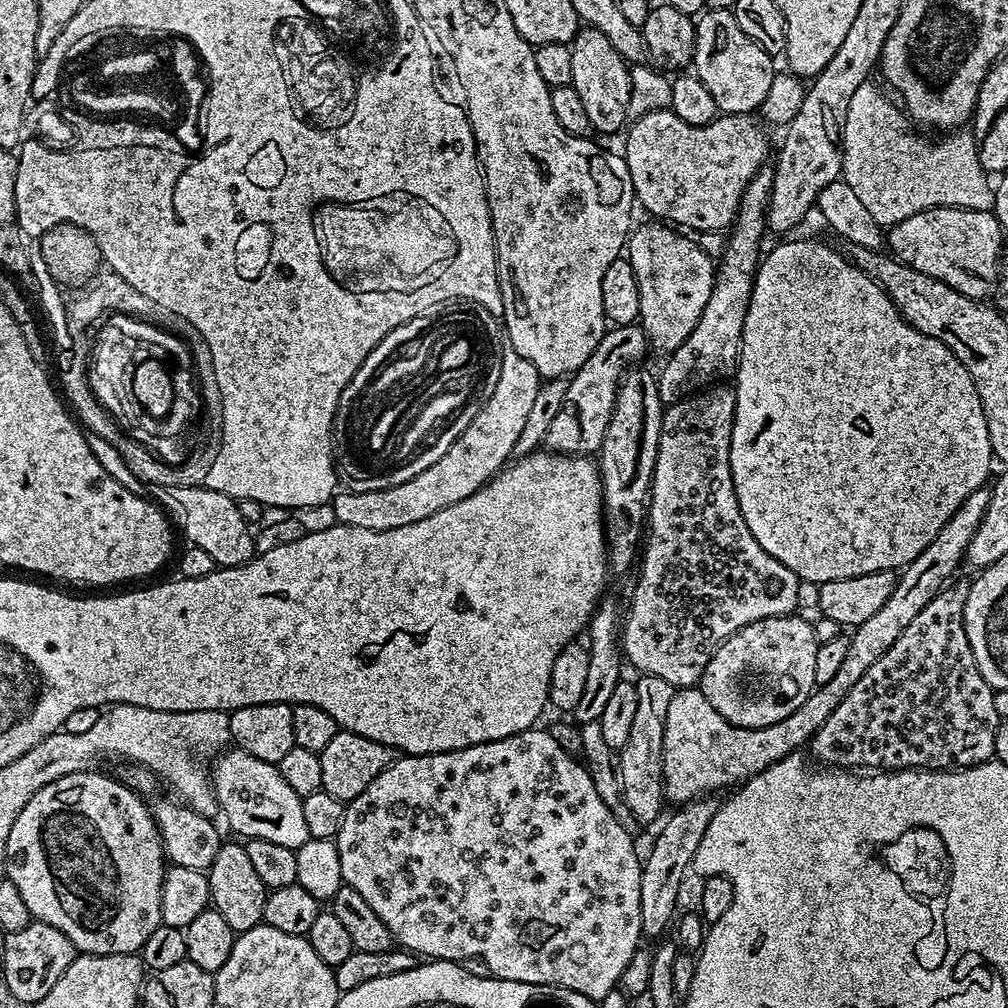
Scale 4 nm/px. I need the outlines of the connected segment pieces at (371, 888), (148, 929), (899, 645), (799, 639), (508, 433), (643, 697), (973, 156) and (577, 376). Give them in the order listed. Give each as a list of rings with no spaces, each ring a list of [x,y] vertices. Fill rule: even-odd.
[[[548,730],[536,731],[519,732],[510,738],[453,752],[435,752],[429,756],[404,754],[393,759],[391,766],[382,770],[358,798],[345,803],[342,826],[335,838],[338,862],[342,862],[340,878],[347,887],[358,890],[374,914],[386,922],[393,941],[417,957],[469,962],[475,956],[484,956],[484,964],[489,968],[485,969],[497,981],[569,988],[599,1002],[618,988],[623,971],[633,966],[636,947],[642,941],[642,856],[636,853],[632,836],[622,821],[614,818],[606,802],[598,798],[598,790],[594,790],[594,782],[590,782],[583,763],[562,750]]]
[[[89,770],[87,772],[75,772],[66,774],[50,786],[42,786],[22,806],[22,814],[14,818],[14,826],[10,826],[10,838],[6,838],[6,878],[18,888],[33,921],[54,926],[54,930],[62,930],[66,938],[70,938],[72,945],[76,947],[77,953],[90,956],[101,956],[102,954],[136,954],[143,949],[146,938],[154,934],[154,930],[162,922],[162,906],[164,905],[164,881],[166,879],[166,857],[164,854],[164,840],[160,837],[160,831],[156,825],[156,819],[152,816],[152,809],[146,803],[145,797],[128,788],[115,775],[103,776],[100,770]]]
[[[949,583],[941,588],[922,614],[902,630],[898,642],[854,682],[850,694],[826,718],[810,741],[821,765],[836,770],[959,770],[985,764],[996,754],[996,729],[1002,721],[994,710],[994,689],[982,678],[964,629],[968,584]]]
[[[800,614],[762,618],[742,626],[742,630],[723,640],[710,662],[706,662],[706,670],[698,685],[702,694],[706,694],[706,702],[710,702],[726,722],[739,728],[765,728],[782,722],[782,718],[790,718],[790,714],[794,714],[817,687],[814,654],[818,641],[812,626],[813,621]]]
[[[501,351],[498,386],[494,386],[494,394],[486,398],[458,439],[443,449],[430,466],[398,486],[369,492],[337,491],[330,501],[336,522],[362,526],[362,530],[396,530],[398,526],[410,526],[410,522],[422,522],[422,518],[430,518],[430,514],[438,514],[438,510],[446,510],[446,506],[454,506],[454,502],[462,502],[462,498],[477,492],[513,459],[514,442],[518,442],[518,434],[522,434],[522,425],[526,423],[541,383],[538,370],[534,370],[533,364],[526,362],[522,354]]]
[[[647,674],[637,675],[634,683],[638,694],[634,722],[631,723],[630,736],[627,738],[626,744],[618,751],[622,794],[628,807],[629,817],[633,821],[636,819],[640,824],[654,823],[653,825],[655,825],[661,819],[660,811],[666,807],[664,735],[666,734],[666,714],[674,689],[670,682]]]
[[[869,82],[858,86],[858,90],[854,90],[854,98],[850,98],[844,123],[840,167],[842,179],[848,183],[850,190],[854,190],[854,195],[865,204],[866,210],[874,214],[874,222],[878,222],[881,226],[891,226],[902,222],[902,218],[910,218],[910,214],[918,214],[927,208],[989,211],[996,193],[990,183],[989,173],[985,172],[978,158],[976,137],[971,131],[952,130],[945,135],[948,136],[945,140],[931,144],[926,137],[919,136],[915,132],[917,129],[910,123],[909,117],[895,103],[892,105],[888,101],[889,93],[879,83],[877,84]]]
[[[639,323],[612,326],[598,342],[594,354],[568,380],[566,398],[550,422],[544,444],[553,452],[561,454],[596,454],[604,440],[610,414],[614,410],[616,391],[620,380],[629,368],[639,365],[644,355],[650,352],[650,345]]]

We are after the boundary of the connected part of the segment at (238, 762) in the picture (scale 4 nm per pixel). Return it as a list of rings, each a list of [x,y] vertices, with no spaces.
[[[235,746],[221,751],[212,762],[210,783],[216,794],[216,803],[222,816],[224,812],[225,818],[228,819],[229,826],[240,835],[237,837],[250,840],[266,838],[266,842],[278,842],[278,846],[295,849],[301,848],[310,839],[306,830],[306,821],[302,815],[302,797],[294,794],[294,790],[290,790],[290,785],[282,779],[277,765],[262,762],[262,758],[254,758],[254,754],[246,754]]]

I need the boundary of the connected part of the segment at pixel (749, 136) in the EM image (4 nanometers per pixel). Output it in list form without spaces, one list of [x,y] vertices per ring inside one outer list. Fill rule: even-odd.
[[[668,108],[635,117],[627,125],[628,137],[622,147],[624,161],[630,170],[630,182],[636,192],[635,203],[652,215],[649,217],[693,233],[720,232],[723,228],[725,231],[736,219],[746,186],[754,174],[765,167],[768,140],[760,126],[761,121],[748,114],[720,114],[706,126],[690,126],[690,122],[682,122],[682,118]]]

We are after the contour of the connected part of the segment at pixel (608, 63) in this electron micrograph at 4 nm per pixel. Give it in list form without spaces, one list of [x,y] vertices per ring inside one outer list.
[[[589,26],[581,27],[571,45],[574,54],[574,78],[571,85],[578,90],[578,98],[582,98],[582,106],[590,117],[593,129],[599,132],[616,132],[625,127],[629,119],[628,103],[630,102],[629,65],[620,57],[618,50],[606,42],[606,34]]]

